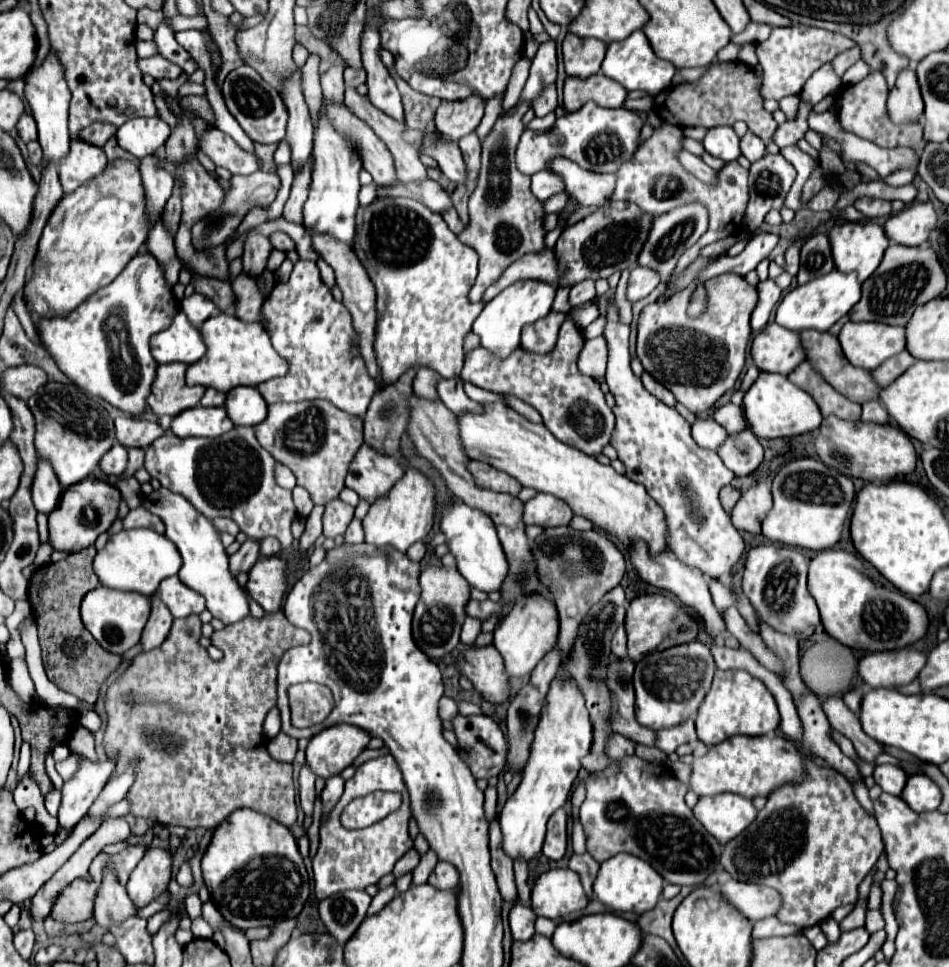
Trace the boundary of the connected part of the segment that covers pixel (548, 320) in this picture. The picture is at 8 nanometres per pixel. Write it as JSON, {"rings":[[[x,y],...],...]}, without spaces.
{"rings":[[[550,312],[546,318],[540,318],[538,322],[532,322],[530,326],[522,328],[522,348],[536,352],[536,354],[548,354],[556,346],[558,330],[562,322],[566,320],[566,314]]]}

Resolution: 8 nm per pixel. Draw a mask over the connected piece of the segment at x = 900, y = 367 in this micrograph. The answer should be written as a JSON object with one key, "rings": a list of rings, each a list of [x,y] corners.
{"rings":[[[904,350],[902,354],[896,354],[896,356],[888,358],[882,366],[874,368],[870,374],[872,374],[874,382],[876,382],[880,388],[886,388],[886,386],[892,384],[902,372],[906,372],[912,364],[914,364],[914,358]]]}

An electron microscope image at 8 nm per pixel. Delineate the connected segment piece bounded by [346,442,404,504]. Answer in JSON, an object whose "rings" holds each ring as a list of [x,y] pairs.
{"rings":[[[364,442],[358,448],[358,454],[354,454],[354,462],[350,462],[346,486],[372,504],[376,498],[386,494],[402,474],[404,470],[398,466],[398,454],[374,454],[374,450]]]}

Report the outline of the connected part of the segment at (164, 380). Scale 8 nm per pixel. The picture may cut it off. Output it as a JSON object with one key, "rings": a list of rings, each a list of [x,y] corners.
{"rings":[[[162,364],[156,370],[156,378],[152,384],[152,394],[148,396],[148,406],[156,416],[176,416],[188,408],[198,406],[206,388],[188,386],[184,382],[186,364]]]}

